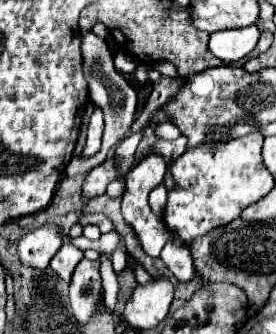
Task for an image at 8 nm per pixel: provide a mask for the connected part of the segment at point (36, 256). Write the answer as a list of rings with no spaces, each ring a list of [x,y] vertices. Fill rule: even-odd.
[[[41,225],[19,241],[19,259],[29,267],[45,269],[63,245],[63,229],[57,225]]]

